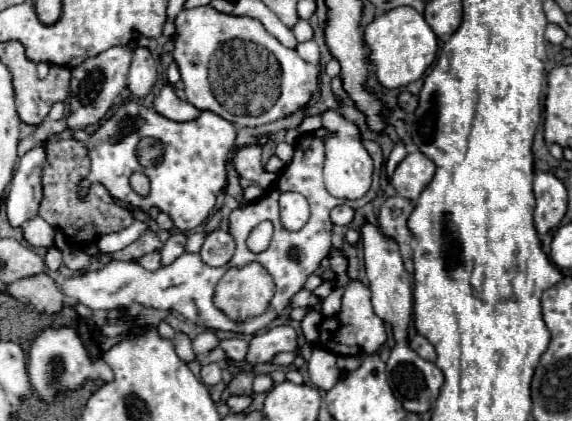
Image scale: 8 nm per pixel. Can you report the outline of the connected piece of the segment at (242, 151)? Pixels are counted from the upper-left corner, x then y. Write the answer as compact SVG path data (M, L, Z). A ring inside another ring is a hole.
M249 144L245 148L239 148L233 158L233 166L241 178L257 182L263 190L269 190L277 180L277 174L267 172L261 166L261 146L257 146L257 144Z

